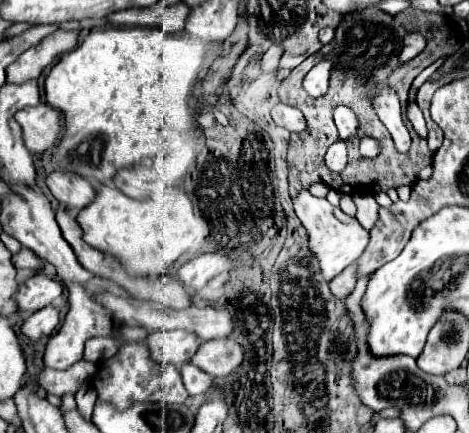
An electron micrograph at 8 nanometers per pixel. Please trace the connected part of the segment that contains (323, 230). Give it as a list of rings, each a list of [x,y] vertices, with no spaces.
[[[307,190],[299,192],[299,196],[293,200],[295,214],[303,222],[307,234],[309,234],[309,248],[317,256],[321,272],[327,280],[333,280],[337,274],[341,274],[349,264],[357,262],[357,258],[363,254],[365,246],[369,244],[369,232],[357,222],[357,218],[347,216],[341,208],[331,206],[325,198],[315,198]]]

